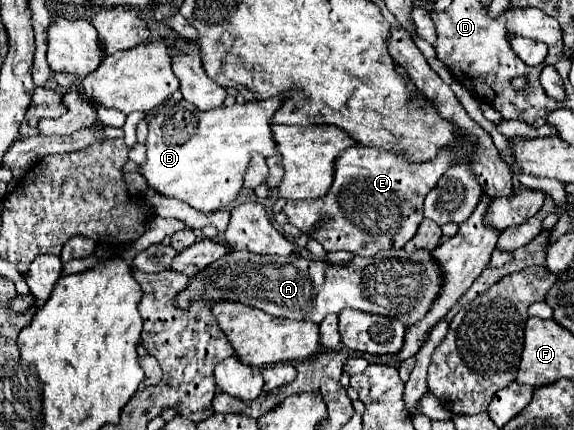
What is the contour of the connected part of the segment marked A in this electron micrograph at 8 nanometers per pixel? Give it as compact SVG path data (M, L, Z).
M405 249L381 251L367 257L365 265L355 265L355 259L333 265L327 261L313 261L301 253L291 253L289 263L281 267L275 267L273 259L265 255L231 251L201 273L189 277L187 287L175 295L175 307L189 309L193 301L203 301L207 305L239 301L273 317L313 323L321 323L329 313L339 315L343 309L357 309L363 313L393 317L403 321L405 327L411 327L431 311L441 289L443 271L427 249L417 249L411 257Z

